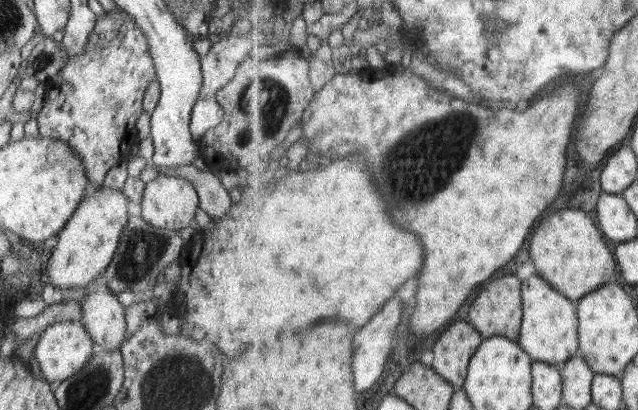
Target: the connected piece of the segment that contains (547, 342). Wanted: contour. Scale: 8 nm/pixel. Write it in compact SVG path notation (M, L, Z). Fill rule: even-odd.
M539 274L524 280L524 301L526 315L519 341L536 361L562 366L571 359L584 356L580 337L579 302L558 288L553 288L550 280Z

